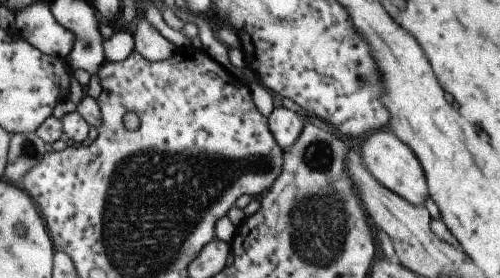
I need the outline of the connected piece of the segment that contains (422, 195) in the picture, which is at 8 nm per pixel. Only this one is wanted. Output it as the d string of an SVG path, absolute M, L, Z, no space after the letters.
M372 131L364 138L359 155L368 173L372 175L381 186L386 187L388 191L394 192L394 195L398 195L398 197L401 197L406 203L420 206L428 199L424 175L422 175L422 169L420 169L420 165L418 165L418 161L416 161L416 157L414 157L412 151L410 151L402 141L398 141L392 133L386 133L386 131L376 131L376 133L374 133L374 131Z

